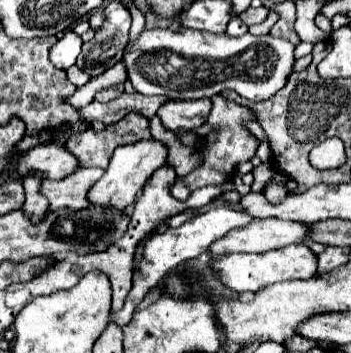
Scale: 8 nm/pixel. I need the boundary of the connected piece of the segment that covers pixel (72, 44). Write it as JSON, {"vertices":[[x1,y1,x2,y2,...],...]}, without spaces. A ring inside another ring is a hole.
{"vertices":[[68,31,58,43,50,49,50,61,60,69,70,69,81,53,83,41,74,31]]}

